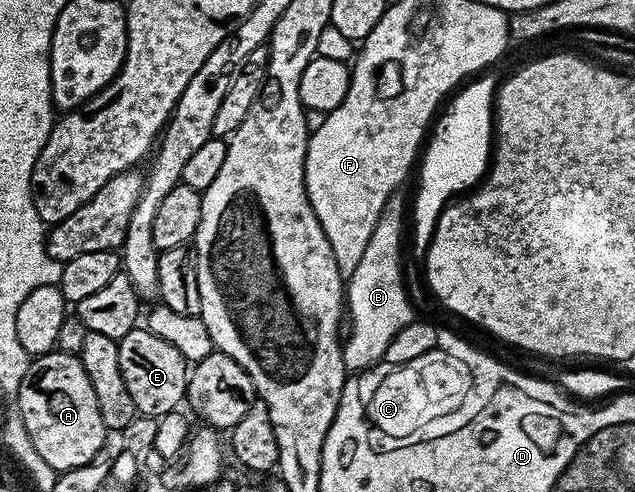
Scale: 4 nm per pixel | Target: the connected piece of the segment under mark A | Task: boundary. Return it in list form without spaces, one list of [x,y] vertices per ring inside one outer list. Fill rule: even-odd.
[[[55,348],[49,354],[37,355],[31,361],[28,372],[24,372],[24,380],[20,380],[16,401],[17,417],[22,419],[32,444],[36,444],[36,452],[40,452],[40,456],[44,456],[44,460],[48,460],[56,472],[86,466],[101,455],[98,453],[106,442],[108,431],[100,416],[100,404],[96,404],[96,392],[92,392],[92,380],[88,380],[88,372],[84,372],[84,364],[77,354],[66,354]]]

